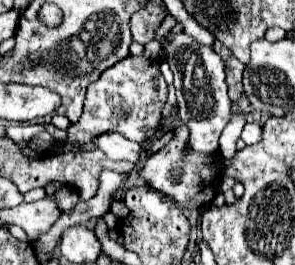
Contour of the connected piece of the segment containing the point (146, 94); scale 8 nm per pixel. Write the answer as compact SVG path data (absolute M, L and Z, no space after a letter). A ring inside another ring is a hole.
M129 55L111 69L103 71L99 81L87 87L83 115L75 125L69 125L65 143L89 143L103 133L121 133L131 141L145 143L155 139L163 129L163 105L167 101L167 83L159 71L159 63L147 57Z

